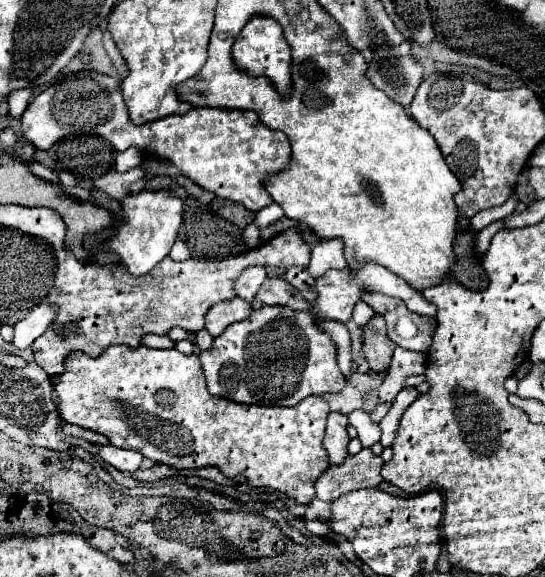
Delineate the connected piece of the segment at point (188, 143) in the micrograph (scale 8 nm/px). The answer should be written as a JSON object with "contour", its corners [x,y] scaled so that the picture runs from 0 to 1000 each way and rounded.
{"contour":[[[149,123],[119,147],[116,161],[101,161],[101,147],[83,154],[39,199],[39,234],[61,255],[90,258],[123,234],[182,234],[218,265],[251,255],[273,272],[314,279],[332,293],[332,303],[369,328],[406,345],[435,348],[464,369],[501,352],[486,328],[486,310],[530,289],[534,251],[523,231],[486,220],[472,206],[472,196],[406,185],[350,185],[339,199],[310,199],[281,213],[248,217],[237,213],[237,192],[215,137],[174,123]]]}

